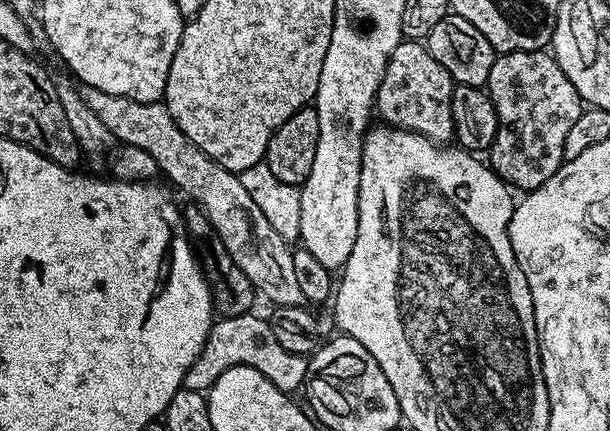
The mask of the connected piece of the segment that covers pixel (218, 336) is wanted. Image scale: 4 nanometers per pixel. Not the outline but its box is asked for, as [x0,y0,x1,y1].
[183,312,308,394]

